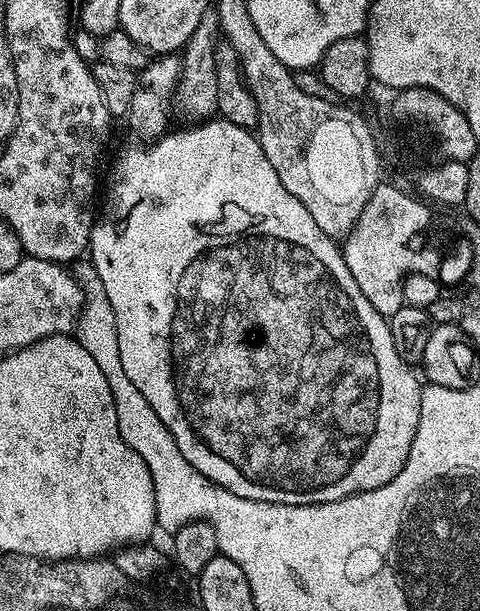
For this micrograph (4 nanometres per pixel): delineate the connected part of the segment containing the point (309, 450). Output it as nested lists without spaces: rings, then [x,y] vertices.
[[[220,117],[208,118],[198,125],[200,127],[191,127],[188,131],[172,130],[146,145],[139,145],[143,147],[129,148],[116,161],[115,168],[111,171],[111,179],[115,184],[112,185],[111,192],[107,195],[103,216],[100,219],[98,216],[91,225],[89,262],[97,269],[97,277],[101,277],[101,285],[105,285],[105,297],[109,297],[109,305],[113,305],[113,313],[117,313],[117,349],[121,349],[121,369],[125,369],[125,377],[129,377],[129,381],[133,381],[133,385],[137,385],[137,389],[141,389],[141,397],[145,397],[145,401],[149,401],[153,413],[157,413],[157,417],[161,417],[165,429],[169,429],[169,433],[173,433],[173,437],[177,441],[177,449],[181,449],[181,457],[185,457],[185,461],[189,461],[189,465],[193,465],[193,469],[197,469],[197,473],[201,473],[206,479],[225,488],[229,493],[237,493],[237,497],[300,507],[314,503],[341,501],[350,495],[377,489],[381,485],[393,481],[393,477],[397,477],[397,473],[405,465],[405,461],[409,457],[409,449],[413,445],[413,437],[417,433],[418,414],[421,413],[420,376],[418,374],[415,376],[411,372],[414,371],[412,364],[401,361],[397,348],[393,345],[390,322],[381,313],[377,313],[377,309],[373,309],[373,305],[369,305],[365,293],[361,293],[361,289],[357,289],[357,281],[353,277],[353,273],[349,273],[343,260],[343,252],[337,246],[336,240],[321,229],[317,229],[317,221],[313,221],[313,217],[309,217],[309,209],[305,209],[305,205],[301,205],[301,201],[297,201],[297,197],[293,197],[293,193],[289,193],[289,189],[285,189],[285,185],[281,185],[281,177],[277,177],[277,169],[273,169],[273,165],[269,165],[269,157],[265,157],[258,138],[248,128],[238,127]]]

